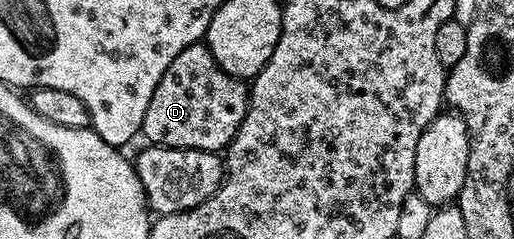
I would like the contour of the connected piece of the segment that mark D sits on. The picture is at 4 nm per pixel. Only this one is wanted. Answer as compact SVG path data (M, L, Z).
M198 43L179 51L175 59L171 59L171 67L163 71L163 79L159 79L159 87L155 87L155 95L151 95L151 103L147 107L147 115L143 115L141 133L146 142L180 149L202 149L217 153L228 149L233 136L239 131L243 119L249 110L249 90L246 82L240 77L232 77L222 71L211 55L209 46Z

